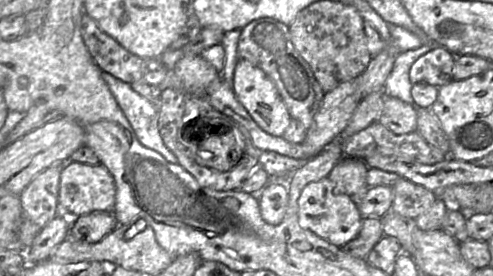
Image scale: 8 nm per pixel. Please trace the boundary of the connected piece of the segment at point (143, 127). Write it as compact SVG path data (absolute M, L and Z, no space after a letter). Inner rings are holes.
M104 71L101 76L140 143L160 153L168 162L177 164L177 157L164 144L159 132L158 108L135 92L130 84Z

